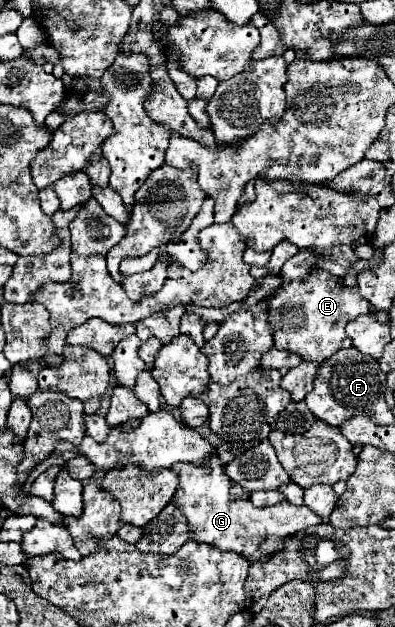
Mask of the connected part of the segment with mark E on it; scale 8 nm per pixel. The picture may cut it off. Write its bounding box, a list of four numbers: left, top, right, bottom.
[269,269,369,361]

